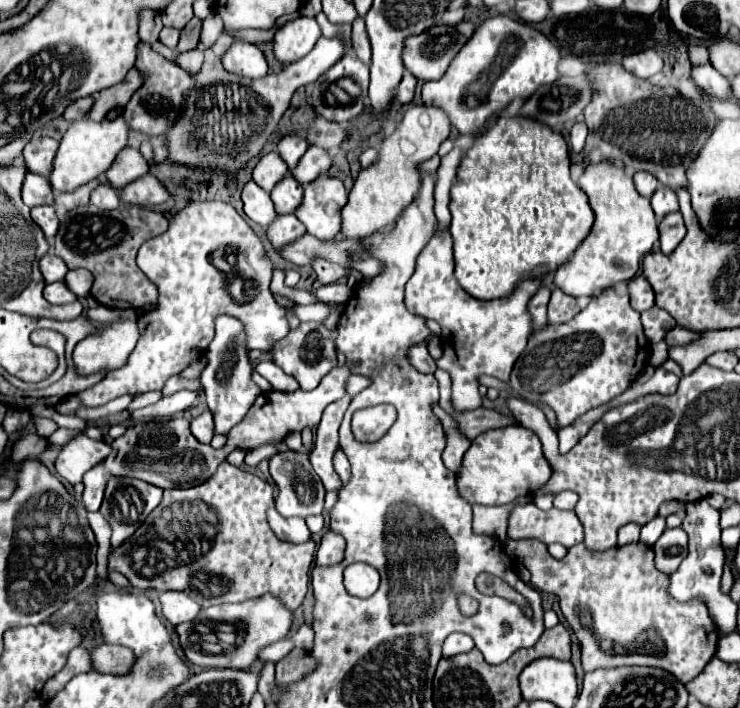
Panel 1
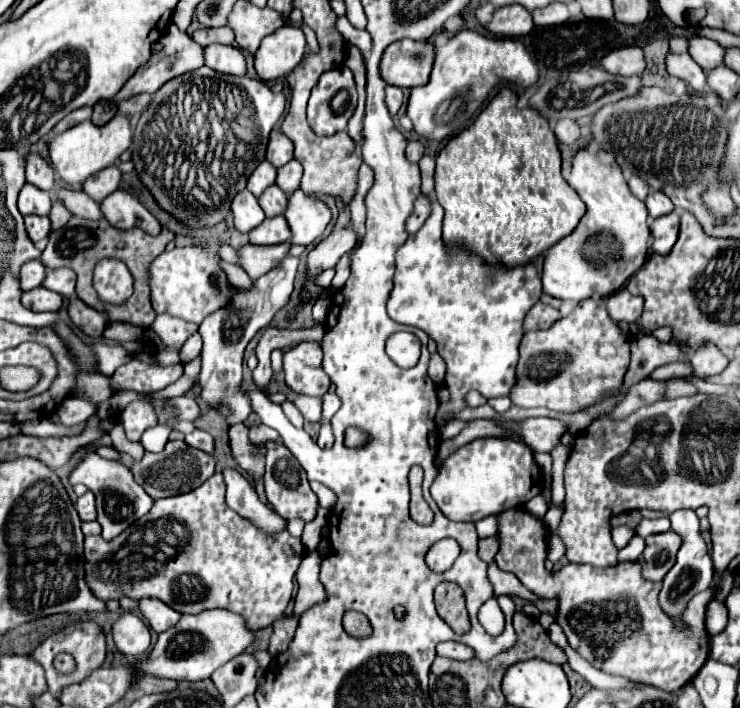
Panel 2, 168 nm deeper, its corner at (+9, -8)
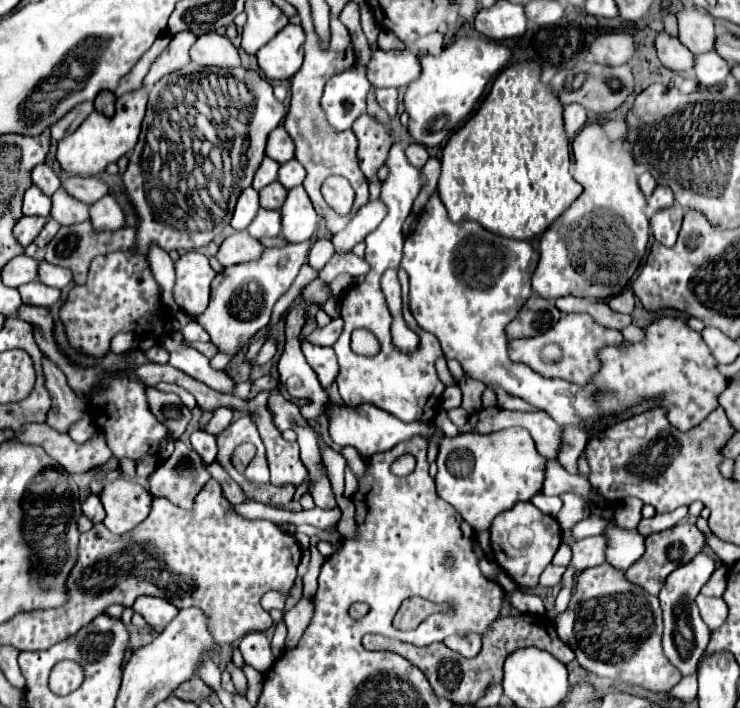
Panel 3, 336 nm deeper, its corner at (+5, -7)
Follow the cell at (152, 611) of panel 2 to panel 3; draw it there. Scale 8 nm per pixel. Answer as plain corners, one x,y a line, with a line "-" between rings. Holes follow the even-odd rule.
142,596
142,598
138,598
132,608
136,612
140,612
144,616
144,620
150,626
154,626
154,628
168,626
174,620
174,616
178,614
176,606
172,606
170,602
166,602
162,598
154,598
154,596

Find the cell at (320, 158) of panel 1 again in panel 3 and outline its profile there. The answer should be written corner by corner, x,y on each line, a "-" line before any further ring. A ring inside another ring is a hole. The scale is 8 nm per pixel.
290,160
290,162
282,164
280,172
278,172
278,182
286,190
290,190
294,186
300,186
304,182
304,168
296,160

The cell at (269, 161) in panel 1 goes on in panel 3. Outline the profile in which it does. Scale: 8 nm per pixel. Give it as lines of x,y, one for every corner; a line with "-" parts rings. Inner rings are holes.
264,158
264,160
262,160
262,166
256,170
252,188
254,188
254,190
262,190
262,188
268,186
270,182
274,182
276,176
278,176
278,168
280,168
278,162
274,162
272,158

